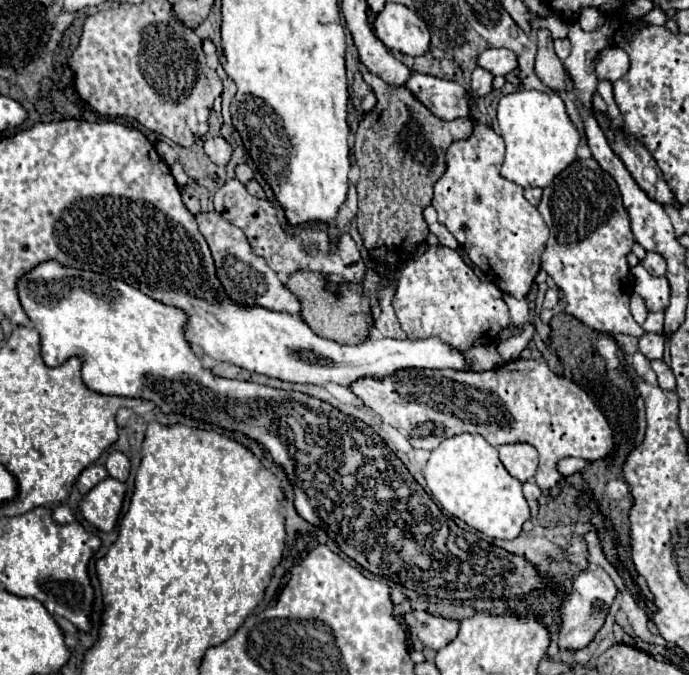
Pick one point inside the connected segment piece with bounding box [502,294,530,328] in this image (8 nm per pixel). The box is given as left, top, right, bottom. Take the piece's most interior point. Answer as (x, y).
(519, 314)

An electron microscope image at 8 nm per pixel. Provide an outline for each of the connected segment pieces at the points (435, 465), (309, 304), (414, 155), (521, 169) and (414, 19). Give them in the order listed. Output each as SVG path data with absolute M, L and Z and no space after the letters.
M464 432L442 440L442 444L428 458L424 478L432 498L448 516L466 522L488 538L512 540L530 518L522 484L508 474L498 458L498 448L490 446L480 434Z
M298 270L288 276L286 288L296 294L300 300L300 316L304 322L312 328L314 334L334 340L338 344L358 344L368 338L368 326L372 324L370 320L370 306L368 298L358 294L354 286L340 286L340 296L336 298L328 290L324 290L324 276L320 272L308 272L308 270Z
M360 66L366 84L374 90L378 104L364 114L356 132L354 156L360 168L358 214L356 226L364 248L378 264L400 266L412 258L420 244L426 242L428 226L424 226L422 210L432 202L432 186L444 174L444 154L454 140L472 134L468 118L452 122L432 116L432 112L418 102L412 92L390 86Z
M538 90L512 92L500 98L498 104L500 134L506 142L506 158L502 164L502 178L516 182L522 188L546 188L554 176L576 160L580 134L570 122L564 102L556 92L544 94Z
M388 2L374 18L374 32L390 50L408 56L420 56L428 52L428 26L404 4Z

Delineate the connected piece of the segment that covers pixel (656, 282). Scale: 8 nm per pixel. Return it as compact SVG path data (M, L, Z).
M638 262L632 268L632 284L636 286L638 294L642 296L648 312L660 312L668 308L670 298L670 284L664 276L650 276L644 266Z

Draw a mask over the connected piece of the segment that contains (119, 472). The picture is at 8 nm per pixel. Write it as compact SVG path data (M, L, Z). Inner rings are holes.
M110 452L104 466L106 466L106 470L112 478L116 478L120 482L126 482L128 472L130 472L130 460L122 452Z

